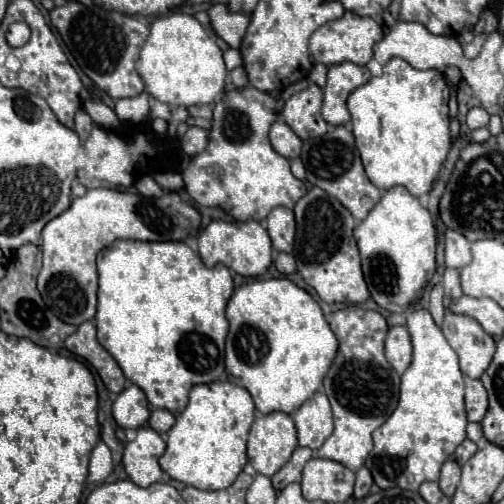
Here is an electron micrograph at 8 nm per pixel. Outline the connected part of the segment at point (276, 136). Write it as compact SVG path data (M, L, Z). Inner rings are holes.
M276 121L270 127L270 143L272 147L286 159L294 159L302 151L302 141L292 133L292 129L284 121Z

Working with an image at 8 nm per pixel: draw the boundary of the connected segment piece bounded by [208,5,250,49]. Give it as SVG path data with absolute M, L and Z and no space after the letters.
M214 5L210 11L208 11L210 19L212 19L212 27L214 31L232 47L232 49L238 49L240 47L240 41L246 33L246 27L248 27L248 17L242 15L242 13L230 13L226 5Z

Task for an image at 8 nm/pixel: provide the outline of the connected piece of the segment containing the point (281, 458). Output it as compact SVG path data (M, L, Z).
M268 413L252 423L248 437L248 459L262 475L272 477L298 447L296 427L288 413Z

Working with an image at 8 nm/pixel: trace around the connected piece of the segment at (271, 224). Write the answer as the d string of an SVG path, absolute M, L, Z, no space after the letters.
M276 207L266 219L266 229L272 239L272 247L276 251L292 253L294 245L294 233L296 233L296 223L294 223L294 213L288 207Z

